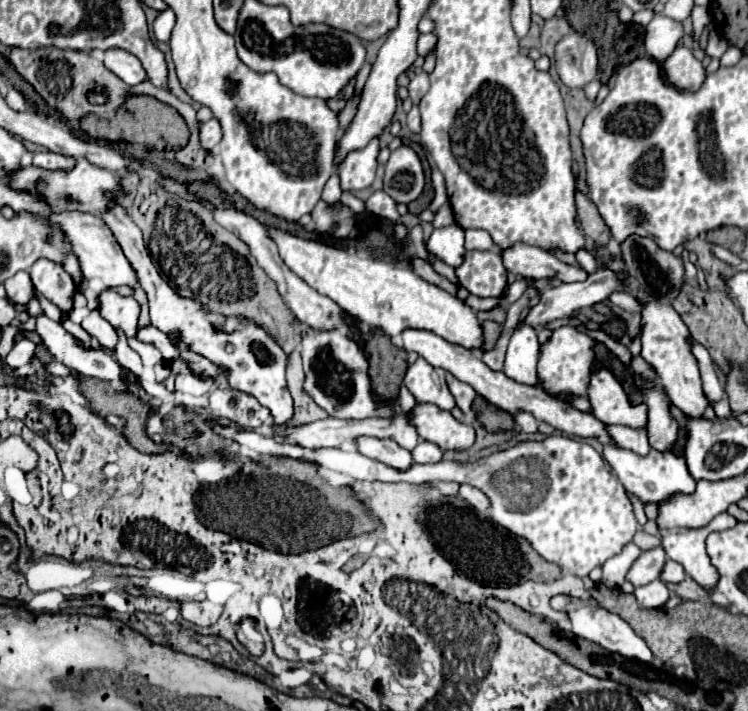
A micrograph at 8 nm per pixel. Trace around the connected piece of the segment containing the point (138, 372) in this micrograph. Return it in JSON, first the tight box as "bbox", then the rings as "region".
{"bbox":[115,330,156,380],"region":[[[117,330],[116,332],[119,336],[119,342],[115,348],[116,361],[130,369],[136,376],[154,378],[156,380],[153,370],[146,368],[142,364],[140,356],[128,346],[125,334],[121,330]]]}

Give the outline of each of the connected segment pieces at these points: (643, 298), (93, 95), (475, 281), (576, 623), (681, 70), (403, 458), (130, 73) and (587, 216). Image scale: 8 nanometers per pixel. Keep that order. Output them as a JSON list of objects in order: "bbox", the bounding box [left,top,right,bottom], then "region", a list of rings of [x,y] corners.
[{"bbox":[636,292,708,418],"region":[[[638,292],[636,300],[642,304],[642,352],[640,356],[654,366],[654,370],[658,372],[658,380],[660,384],[666,388],[672,404],[676,408],[680,408],[684,414],[692,416],[692,418],[700,418],[704,408],[708,406],[708,400],[702,392],[702,382],[700,382],[700,374],[698,374],[698,364],[696,358],[692,354],[692,344],[690,344],[690,332],[686,328],[686,324],[682,322],[682,318],[678,316],[678,312],[670,306],[664,304],[656,298],[652,298],[646,292]]]},{"bbox":[86,86,108,106],"region":[[[96,86],[96,88],[90,88],[90,92],[86,94],[88,96],[88,102],[90,104],[96,104],[96,106],[102,106],[108,102],[108,92],[104,86]]]},{"bbox":[456,252,506,298],"region":[[[466,252],[462,266],[456,268],[460,284],[478,298],[496,298],[506,286],[506,268],[498,252]]]},{"bbox":[552,596,656,664],"region":[[[554,596],[552,598],[552,608],[556,610],[566,610],[570,614],[570,622],[572,622],[572,632],[580,638],[586,638],[594,644],[600,644],[602,648],[606,648],[608,652],[616,652],[624,658],[634,658],[646,664],[656,664],[656,658],[652,654],[652,650],[648,648],[648,644],[644,642],[644,638],[640,638],[620,616],[610,614],[604,608],[598,608],[594,604],[594,600],[572,600],[568,596]]]},{"bbox":[662,44,706,90],"region":[[[684,44],[676,46],[676,50],[662,62],[662,70],[666,80],[680,90],[698,90],[706,76],[704,66]]]},{"bbox":[354,436,412,470],"region":[[[358,436],[354,440],[356,448],[360,454],[380,460],[392,468],[398,470],[406,470],[412,464],[412,454],[408,450],[404,450],[402,446],[398,446],[394,440],[390,438],[370,438],[370,436]]]},{"bbox":[104,50,148,86],"region":[[[106,50],[104,52],[104,64],[108,70],[112,70],[120,80],[124,80],[128,86],[136,86],[144,80],[148,80],[148,74],[140,60],[134,54],[122,52],[122,50]]]},{"bbox":[576,192,610,244],"region":[[[576,192],[576,208],[578,208],[578,218],[580,218],[580,224],[582,224],[582,230],[586,232],[586,236],[590,240],[594,240],[596,244],[608,244],[610,228],[602,220],[602,216],[600,216],[598,208],[592,204],[592,200],[586,194]]]}]

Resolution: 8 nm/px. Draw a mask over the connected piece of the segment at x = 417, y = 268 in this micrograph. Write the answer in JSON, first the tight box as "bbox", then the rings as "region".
{"bbox":[412,258,456,294],"region":[[[416,258],[416,260],[412,260],[412,270],[414,270],[418,276],[422,276],[424,280],[428,280],[430,284],[436,284],[436,286],[440,286],[442,290],[446,290],[446,292],[450,292],[450,294],[456,294],[456,286],[450,284],[444,276],[436,274],[434,268],[432,268],[428,262]]]}

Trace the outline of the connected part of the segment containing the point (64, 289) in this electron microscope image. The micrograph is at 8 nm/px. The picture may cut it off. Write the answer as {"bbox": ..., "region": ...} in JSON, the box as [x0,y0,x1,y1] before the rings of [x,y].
{"bbox":[30,260,74,312],"region":[[[36,260],[30,270],[30,278],[38,294],[54,302],[64,312],[72,310],[74,284],[60,264],[54,264],[50,260]]]}

